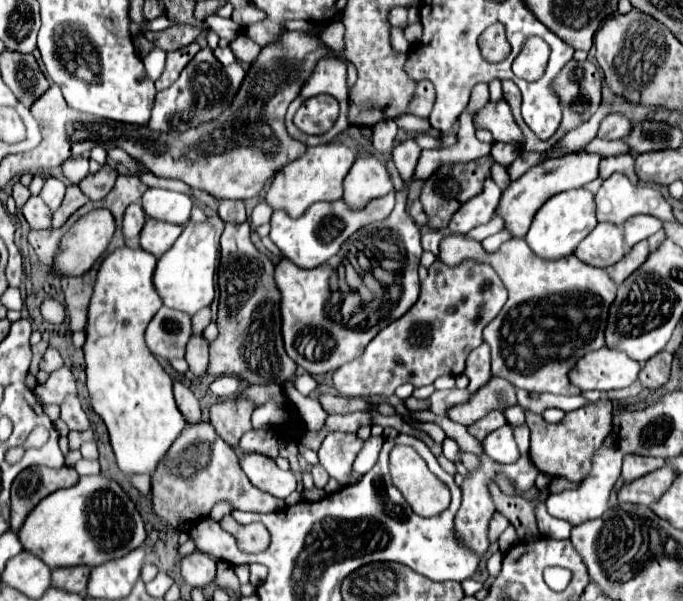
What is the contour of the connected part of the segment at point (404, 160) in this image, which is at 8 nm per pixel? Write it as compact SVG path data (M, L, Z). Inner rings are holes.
M405 139L393 149L393 161L395 161L395 165L405 181L413 177L419 153L421 153L421 149L413 139Z

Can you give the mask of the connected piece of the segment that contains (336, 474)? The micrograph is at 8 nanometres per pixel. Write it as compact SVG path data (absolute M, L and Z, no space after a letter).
M329 433L319 449L319 461L327 473L341 485L351 481L351 465L361 451L363 443L353 433Z

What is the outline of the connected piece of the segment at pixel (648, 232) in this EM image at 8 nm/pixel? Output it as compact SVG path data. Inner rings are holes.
M637 215L631 217L629 221L625 221L623 225L623 235L625 235L625 243L629 247L637 245L639 241L649 239L653 233L657 233L663 227L663 221L657 217L649 217L649 215Z

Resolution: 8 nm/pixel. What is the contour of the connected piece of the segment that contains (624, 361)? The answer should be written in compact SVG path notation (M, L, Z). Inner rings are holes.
M603 347L599 351L585 353L569 371L569 381L581 391L623 389L637 381L639 369L641 365L637 361Z

